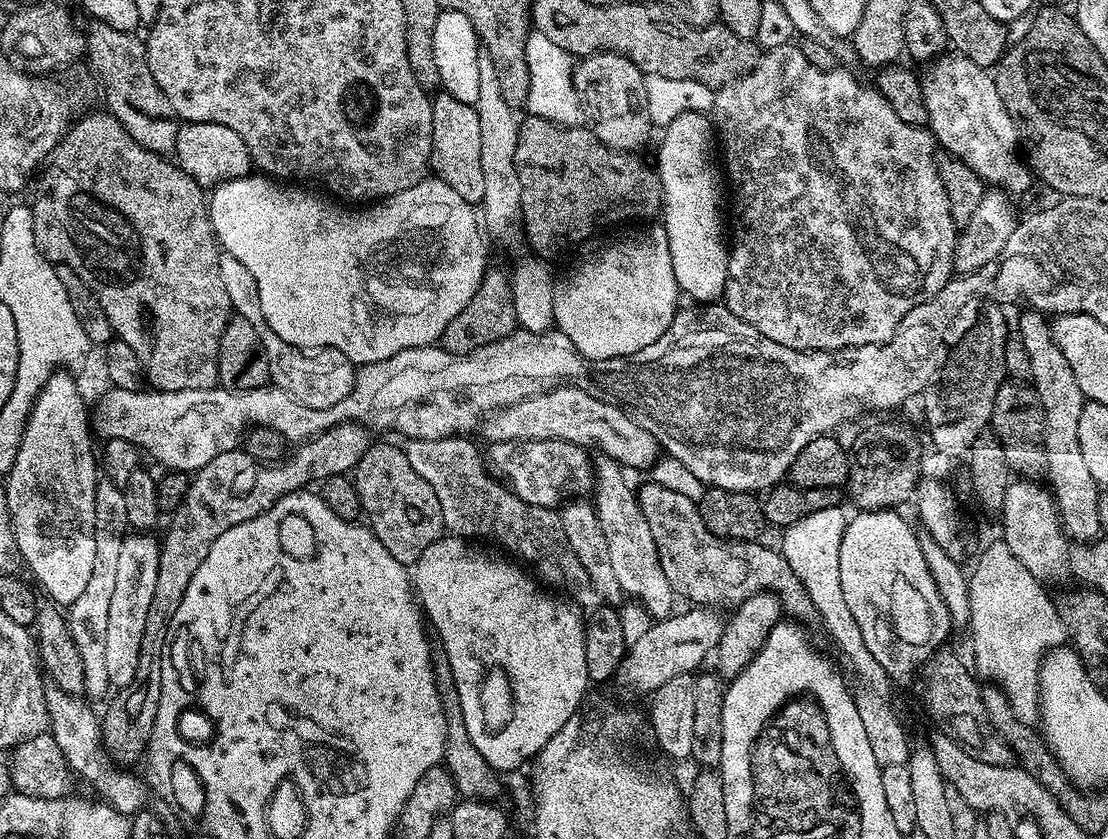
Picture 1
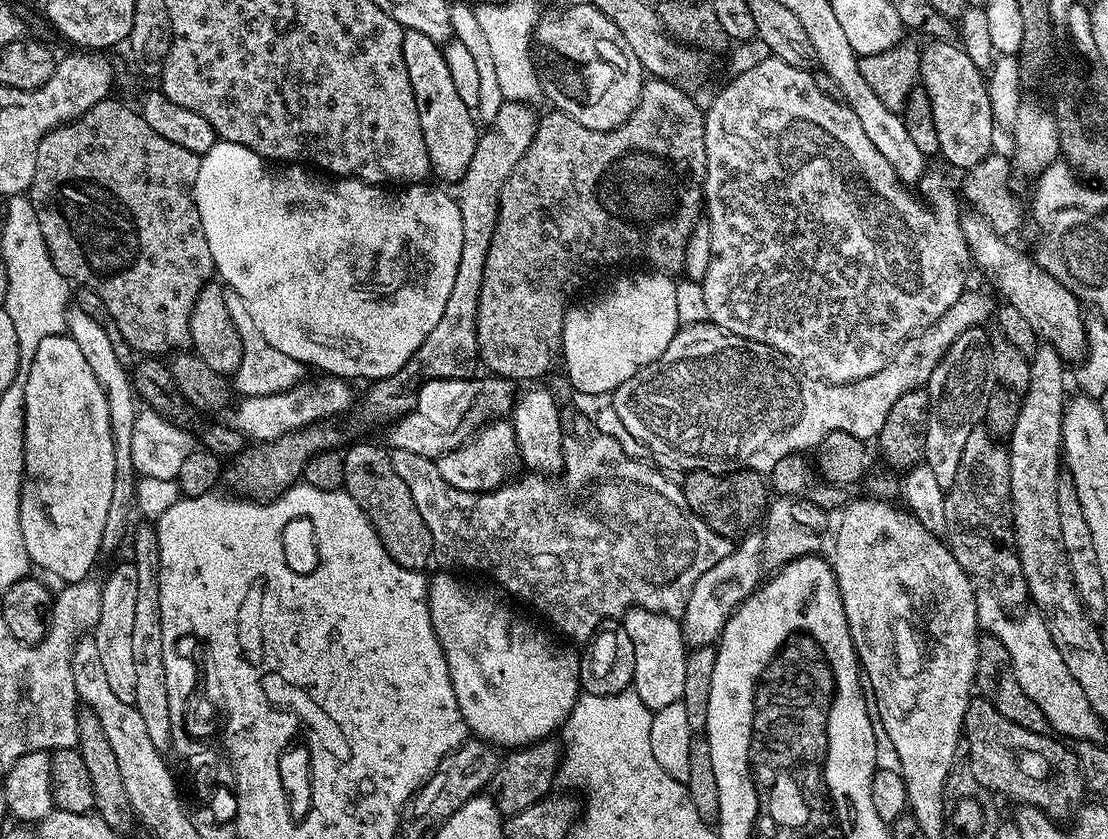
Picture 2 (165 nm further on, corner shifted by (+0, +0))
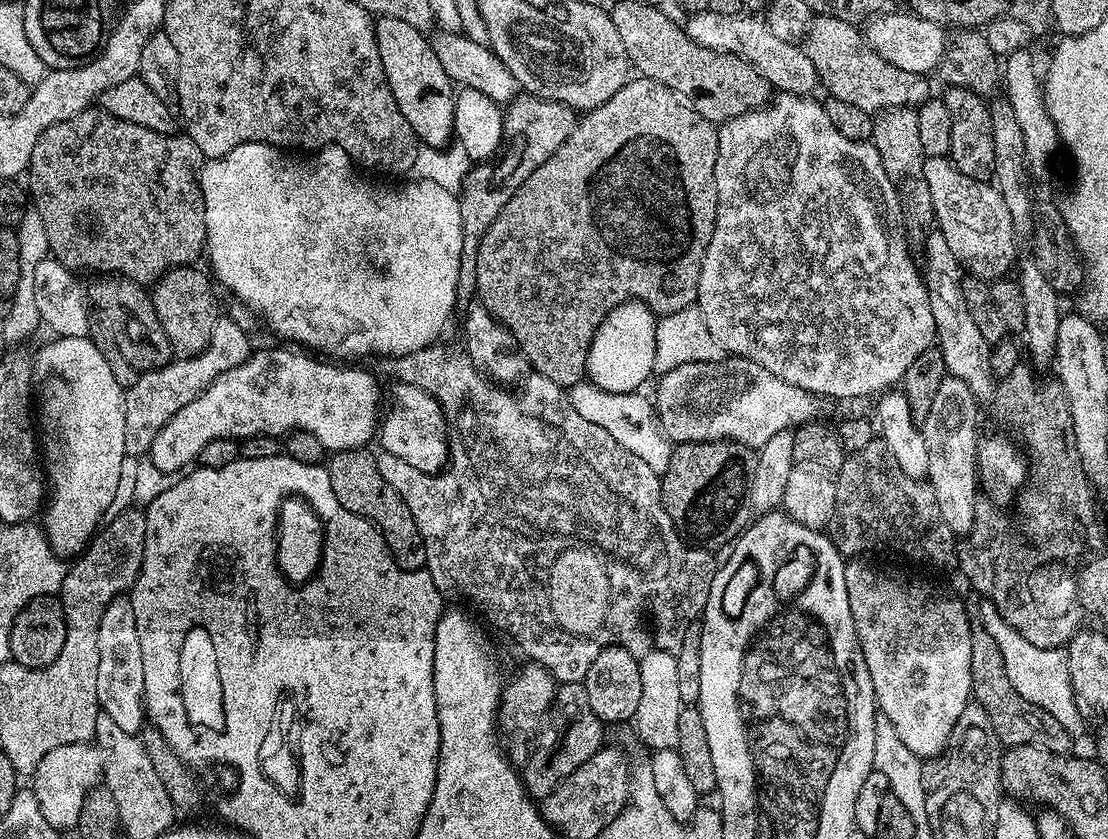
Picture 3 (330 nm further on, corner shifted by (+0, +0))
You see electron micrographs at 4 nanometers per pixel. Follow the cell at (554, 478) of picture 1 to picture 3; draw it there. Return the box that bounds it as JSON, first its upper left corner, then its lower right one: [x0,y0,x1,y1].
[378,383,450,472]

